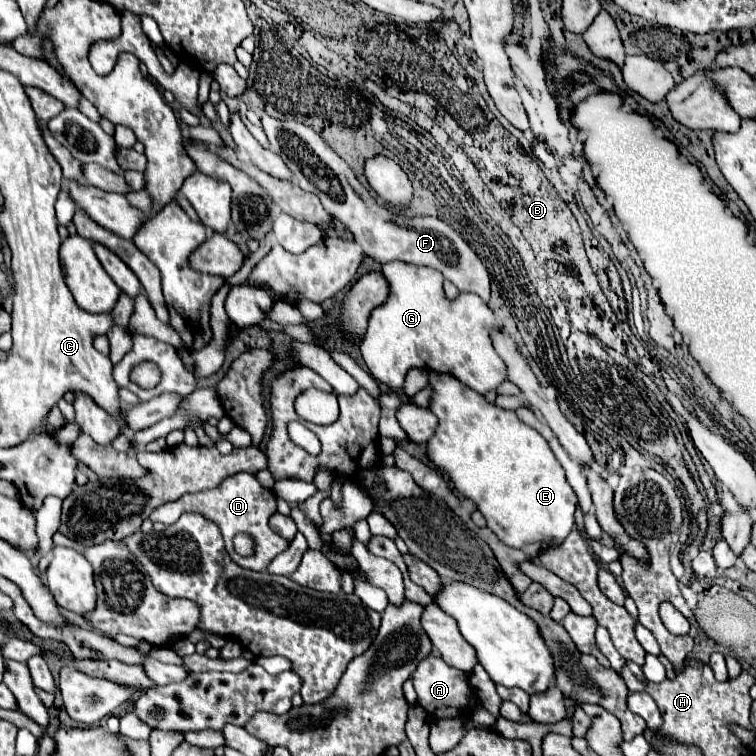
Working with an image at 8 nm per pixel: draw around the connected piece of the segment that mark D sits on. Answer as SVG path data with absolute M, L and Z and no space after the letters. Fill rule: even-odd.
M240 474L240 476L232 476L232 480L224 480L224 484L220 488L203 490L197 493L185 494L182 498L178 498L176 502L168 502L164 506L160 506L156 512L152 512L150 520L152 522L162 522L162 524L174 524L184 512L200 512L204 516L208 516L212 522L218 524L228 554L232 556L232 560L236 560L236 564L240 564L242 568L248 570L266 570L268 564L274 560L274 556L278 556L280 552L284 552L288 548L288 542L284 538L280 538L270 526L268 526L268 516L272 516L277 510L277 504L274 494L264 488L256 476L252 474ZM236 534L248 534L254 538L256 546L254 546L254 554L252 556L240 556L234 550L234 536Z

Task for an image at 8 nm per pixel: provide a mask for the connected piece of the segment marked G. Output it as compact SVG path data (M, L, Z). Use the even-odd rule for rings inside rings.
M388 262L382 266L382 276L386 278L390 292L386 302L372 310L366 336L360 344L362 358L374 380L386 384L394 392L400 392L406 372L410 368L420 368L420 370L426 368L426 370L450 374L458 378L462 384L470 386L472 390L486 394L488 390L498 388L508 378L506 364L492 346L492 334L500 328L500 324L480 296L470 292L460 292L454 300L448 300L442 288L442 280L444 280L442 274L432 268L426 268L424 272L420 272L420 266L416 264Z

